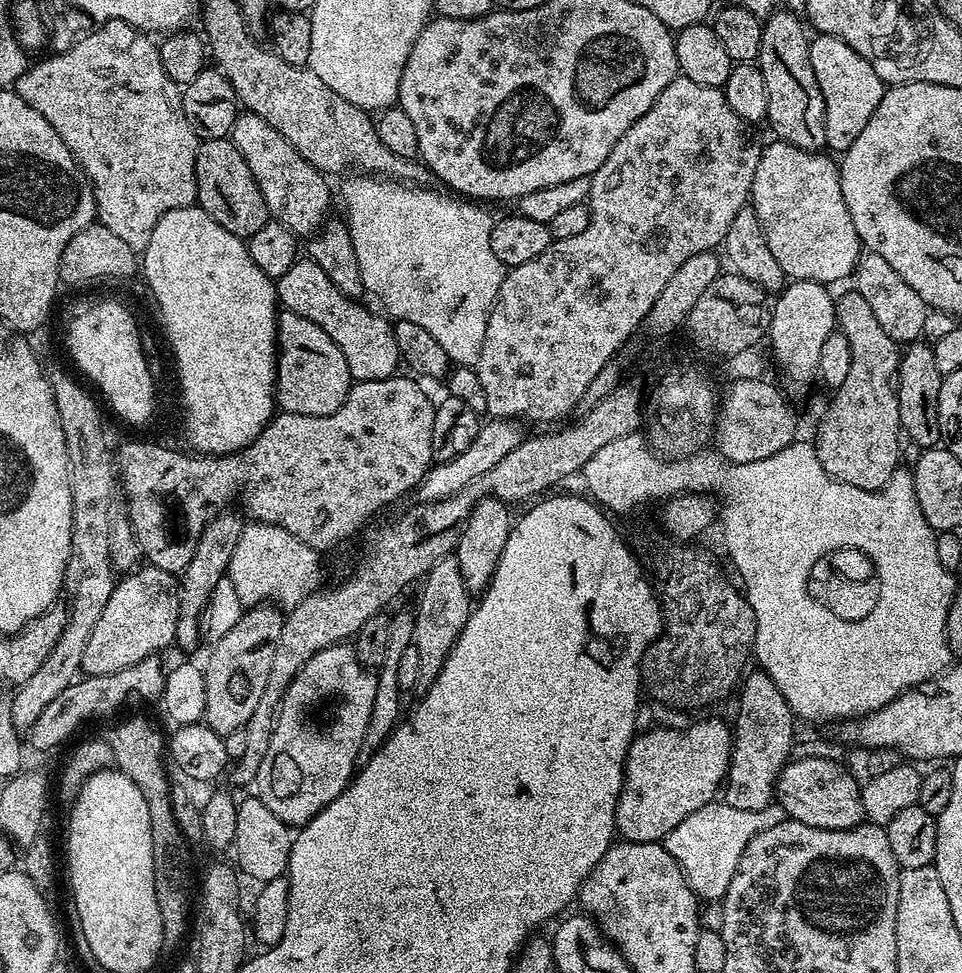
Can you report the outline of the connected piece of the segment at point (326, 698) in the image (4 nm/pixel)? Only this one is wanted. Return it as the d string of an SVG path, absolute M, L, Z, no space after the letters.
M345 642L318 650L318 654L314 654L314 658L310 658L290 682L276 712L276 725L266 746L266 758L262 758L262 766L258 766L254 781L255 795L266 802L270 811L278 814L284 824L303 826L310 823L352 783L358 768L356 759L359 747L362 746L374 707L376 679L356 657L355 647Z

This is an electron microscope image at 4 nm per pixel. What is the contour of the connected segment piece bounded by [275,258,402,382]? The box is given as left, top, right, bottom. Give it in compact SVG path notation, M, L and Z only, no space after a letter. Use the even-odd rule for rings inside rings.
M297 258L294 266L290 266L290 270L286 270L286 274L282 274L280 279L275 281L275 285L277 301L287 311L302 314L302 318L310 318L310 322L322 326L322 330L326 330L326 334L330 334L330 338L334 338L334 346L338 346L338 350L342 350L342 358L346 358L346 366L350 366L353 381L384 380L387 376L397 375L402 361L398 342L394 342L392 324L383 315L375 316L370 309L363 308L360 300L352 300L350 297L344 296L342 290L338 290L338 286L334 286L334 282L330 282L330 278L326 278L322 266L318 266L313 260L307 258Z

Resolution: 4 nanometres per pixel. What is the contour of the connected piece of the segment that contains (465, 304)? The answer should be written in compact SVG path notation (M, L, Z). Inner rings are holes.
M356 174L348 179L352 178L353 180L348 180L344 184L344 204L348 207L346 223L350 230L350 238L354 242L354 254L358 258L358 270L365 289L369 293L373 292L384 303L385 310L383 309L383 311L389 317L414 322L416 325L422 326L422 330L428 331L438 341L438 346L442 346L442 350L446 350L448 359L453 365L461 368L475 368L478 358L482 354L482 341L486 339L486 322L490 322L490 310L494 306L506 271L504 263L494 255L494 250L490 250L490 234L494 216L484 209L487 207L481 206L479 203L457 198L455 195L445 194L443 191L440 191L441 193L431 192L433 189L428 186L409 186L387 178L377 178L372 174Z

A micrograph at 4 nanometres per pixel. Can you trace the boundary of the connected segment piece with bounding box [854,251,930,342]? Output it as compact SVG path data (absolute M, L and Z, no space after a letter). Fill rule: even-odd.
M865 251L856 261L855 280L854 291L866 298L870 310L874 310L874 318L878 318L878 326L882 326L882 330L886 330L892 340L916 342L923 337L922 326L930 310L928 303L918 298L918 290L907 285L906 278L902 278L902 274L898 274L898 270L894 270L894 266L882 258L882 254Z

